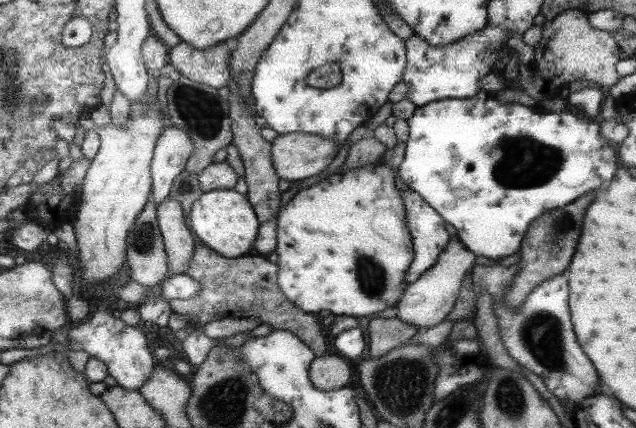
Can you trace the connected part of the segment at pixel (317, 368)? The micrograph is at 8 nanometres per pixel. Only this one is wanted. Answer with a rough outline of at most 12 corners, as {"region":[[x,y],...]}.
{"region":[[337,353],[311,363],[312,384],[320,390],[348,385],[352,369]]}

